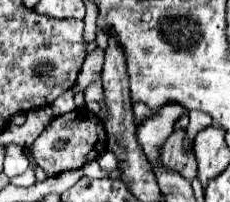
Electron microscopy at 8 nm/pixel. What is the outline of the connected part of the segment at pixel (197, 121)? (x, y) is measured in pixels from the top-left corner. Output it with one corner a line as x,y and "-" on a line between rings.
189,111
189,117
191,117
191,123
189,123
189,127
187,127
187,135
185,135
185,141
183,141
185,151
193,145
193,139
195,139
195,135
197,135
197,131
209,127
211,121
213,121
211,115
205,115
203,111

